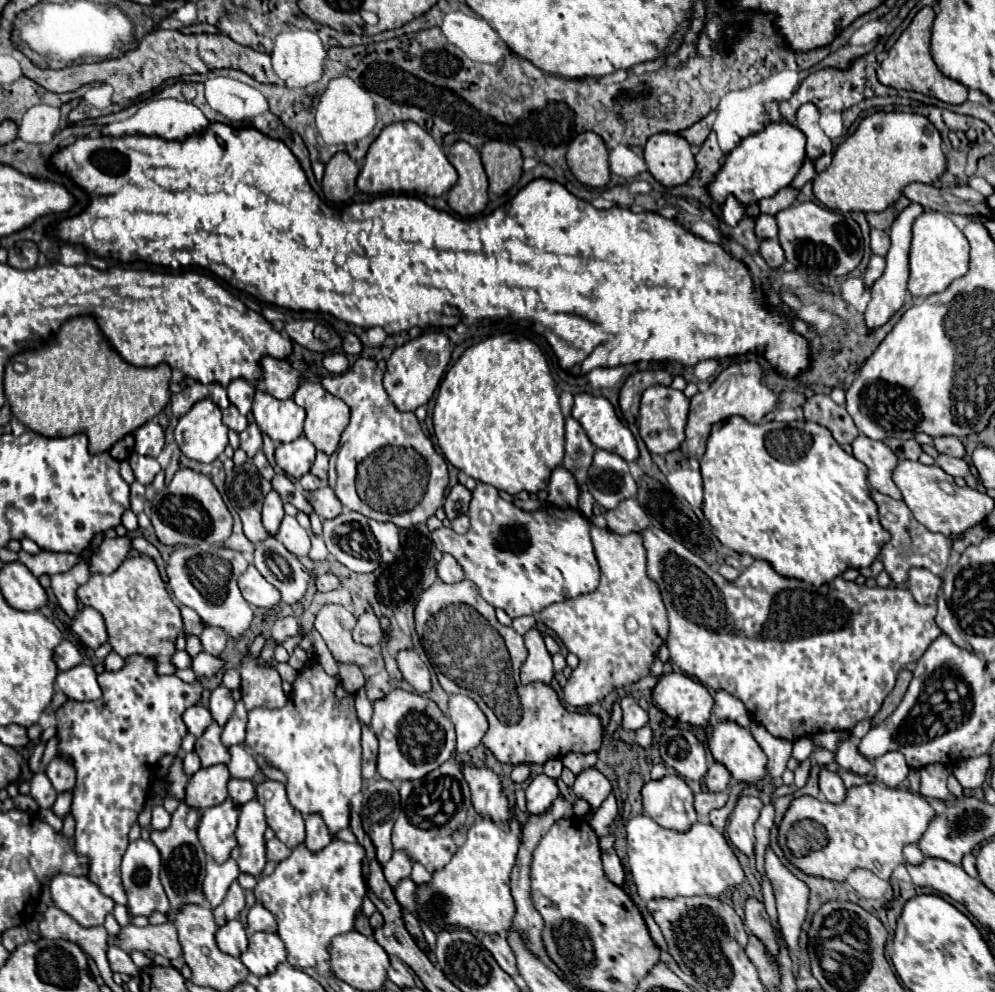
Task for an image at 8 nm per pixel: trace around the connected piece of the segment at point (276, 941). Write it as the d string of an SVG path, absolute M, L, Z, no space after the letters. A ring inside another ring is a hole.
M254 932L248 938L248 950L242 954L244 966L256 974L266 976L276 970L278 964L286 962L286 944L274 932Z

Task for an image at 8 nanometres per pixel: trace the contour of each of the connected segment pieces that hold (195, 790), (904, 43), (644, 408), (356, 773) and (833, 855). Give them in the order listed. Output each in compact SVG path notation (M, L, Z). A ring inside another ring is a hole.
M216 764L212 768L200 768L188 780L184 802L196 810L204 810L224 802L228 796L228 790L226 790L228 778L230 774L224 764Z
M928 6L922 8L914 16L910 26L900 34L900 38L896 40L896 44L888 52L886 60L880 64L878 80L886 86L896 88L896 90L912 90L912 92L920 92L920 94L926 94L926 96L934 96L934 98L938 98L946 104L962 104L962 102L966 102L968 88L964 84L956 82L956 80L946 78L932 60L932 54L930 54L932 22L934 22L934 10L928 8Z
M650 386L642 394L642 406L640 406L640 436L646 442L648 450L654 454L666 454L672 450L678 450L680 442L684 440L684 426L688 418L688 398L672 390L668 386Z
M308 664L292 684L294 692L290 702L280 710L254 708L248 712L246 746L260 754L270 768L280 770L286 776L286 792L290 804L306 814L320 814L332 834L348 826L350 798L362 788L360 774L360 722L354 710L354 694L346 692L338 678L328 676L320 664Z
M866 782L860 786L852 786L846 792L844 802L840 804L822 802L812 796L794 798L778 827L778 843L790 864L794 864L798 870L802 870L808 876L844 882L852 870L864 868L874 872L882 880L888 880L894 868L904 862L902 848L910 842L920 840L934 814L936 812L932 810L932 806L920 794L912 794L900 788L888 788L880 782ZM826 832L830 836L830 842L826 848L818 850L826 840Z

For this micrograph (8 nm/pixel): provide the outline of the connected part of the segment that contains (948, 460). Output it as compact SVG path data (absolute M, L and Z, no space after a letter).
M940 454L938 458L936 458L936 462L940 464L940 468L944 470L944 472L948 472L950 476L962 476L962 478L966 478L968 474L970 474L970 466L968 466L968 460L964 460L964 458L952 458L952 456L944 456L944 454Z

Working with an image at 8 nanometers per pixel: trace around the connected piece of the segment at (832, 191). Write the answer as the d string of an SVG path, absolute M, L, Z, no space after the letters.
M876 112L866 116L858 130L836 148L832 158L832 164L814 178L812 192L826 208L836 212L882 212L902 196L904 186L910 182L932 184L946 168L946 156L942 152L942 138L938 130L924 116L906 112Z

